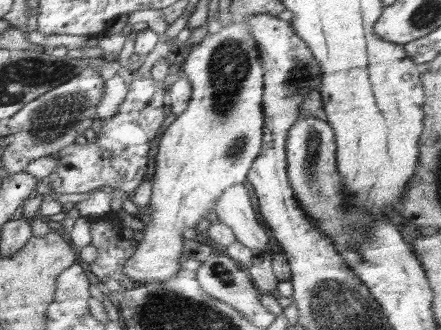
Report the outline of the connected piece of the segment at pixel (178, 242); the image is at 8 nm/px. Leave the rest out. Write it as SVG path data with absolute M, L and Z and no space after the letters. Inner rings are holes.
M235 19L228 26L222 27L219 32L207 36L206 40L202 44L198 44L192 48L191 53L185 60L183 65L183 72L186 78L190 79L192 83L192 98L189 102L188 108L184 114L181 114L175 119L175 121L166 129L159 144L158 153L155 156L155 173L153 174L153 195L151 198L150 207L153 208L153 213L149 215L150 220L145 224L144 237L139 242L138 250L136 254L127 262L125 270L128 276L136 282L168 282L172 280L175 274L179 272L182 267L182 232L186 228L193 228L194 230L203 228L206 224L206 214L210 210L215 210L216 203L219 202L220 197L224 194L224 191L235 184L242 184L244 180L247 180L248 173L251 172L254 161L263 153L264 146L264 133L266 132L265 114L263 109L263 94L265 93L265 70L262 60L260 60L259 47L256 46L256 40L254 36L250 34L248 30L248 20L246 19Z

